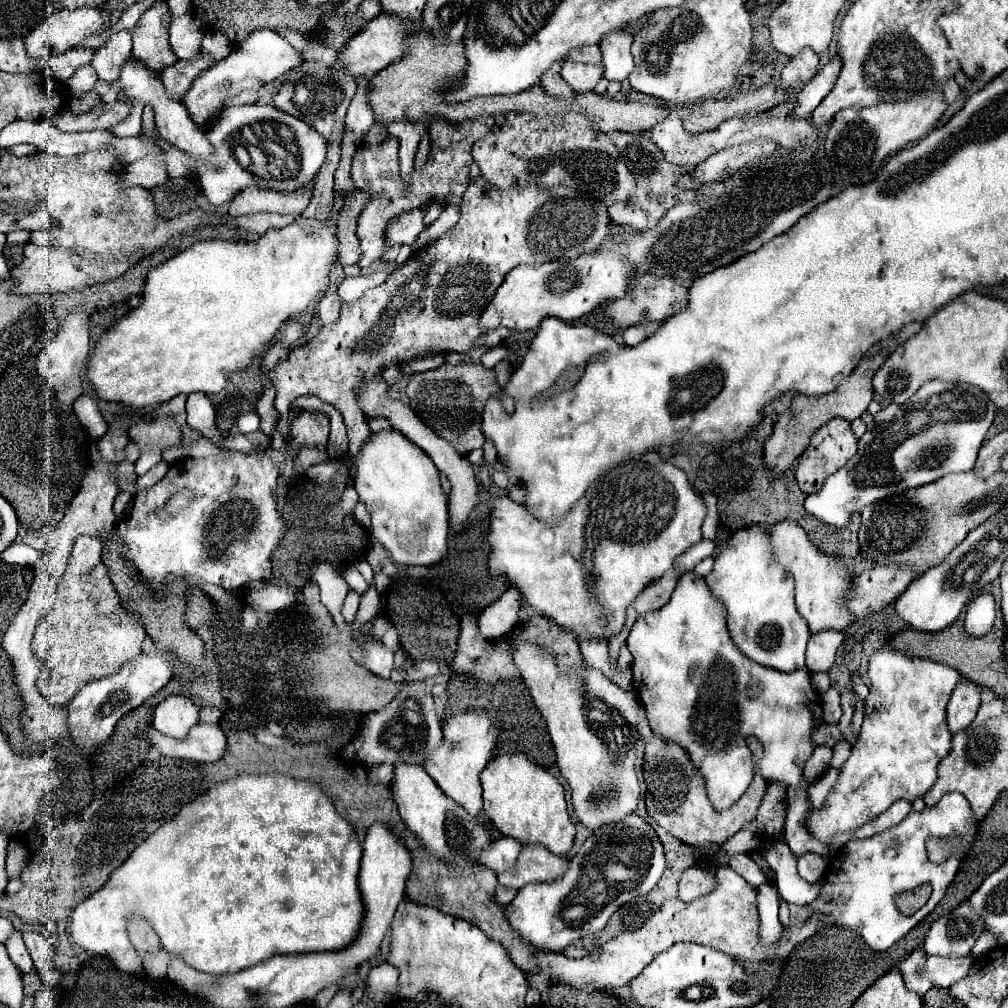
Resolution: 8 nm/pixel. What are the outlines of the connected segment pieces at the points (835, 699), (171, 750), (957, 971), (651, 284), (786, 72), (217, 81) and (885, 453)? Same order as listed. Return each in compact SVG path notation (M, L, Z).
M832 685L828 693L822 695L822 719L824 723L838 723L840 715L842 715L842 709L840 709L840 695L838 695L838 689Z
M198 723L184 741L166 737L156 729L148 731L148 739L162 755L194 763L216 763L226 755L228 747L224 731L218 725L206 725L206 723Z
M928 957L924 975L932 979L936 987L952 987L952 983L964 979L968 971L972 969L974 957Z
M642 275L632 283L632 291L614 303L602 305L596 313L602 313L616 321L620 327L632 327L632 325L650 325L650 323L664 323L668 315L674 315L676 311L684 309L688 305L688 289L678 289L678 283L668 277L652 277Z
M812 49L800 51L782 69L782 85L788 89L802 89L818 73L818 55Z
M270 29L254 31L244 43L240 43L226 59L212 65L208 71L204 71L192 85L192 89L182 97L182 103L186 105L190 117L200 127L208 127L222 111L222 101L228 93L238 93L252 89L260 83L270 83L276 77L284 75L286 71L298 67L302 63L302 53L296 51L288 41L280 39Z
M928 381L920 387L920 391L912 397L912 401L904 403L896 417L888 423L876 425L864 433L864 437L858 441L858 453L854 459L850 459L840 471L830 475L822 489L814 495L806 497L806 511L814 511L820 519L830 521L834 527L844 527L852 513L858 513L862 505L880 501L896 491L920 487L926 483L932 483L948 473L960 473L960 471L972 471L976 463L978 449L984 443L986 431L992 425L996 405L992 401L986 401L986 395L982 393L978 397L978 387L972 385L960 385L952 381Z

